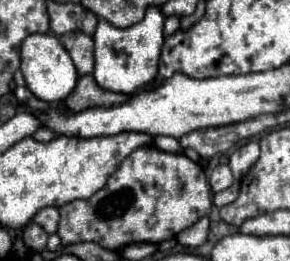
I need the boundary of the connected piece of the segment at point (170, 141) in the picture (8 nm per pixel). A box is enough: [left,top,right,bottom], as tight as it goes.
[154,136,182,152]

